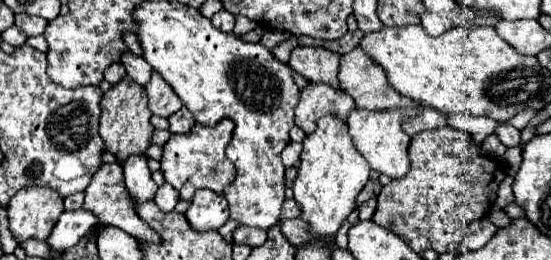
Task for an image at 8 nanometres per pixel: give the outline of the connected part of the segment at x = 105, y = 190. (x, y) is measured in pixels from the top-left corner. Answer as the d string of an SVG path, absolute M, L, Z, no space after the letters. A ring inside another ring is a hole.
M103 164L101 170L93 176L91 184L87 186L85 190L85 202L83 206L87 210L91 210L101 224L111 224L111 226L117 226L121 228L123 232L131 234L131 236L137 236L141 240L153 240L153 242L159 242L157 234L135 214L133 210L133 204L129 200L129 194L125 190L125 184L123 184L123 174L121 174L121 166L119 164Z

